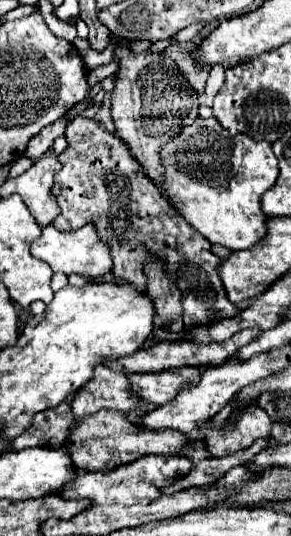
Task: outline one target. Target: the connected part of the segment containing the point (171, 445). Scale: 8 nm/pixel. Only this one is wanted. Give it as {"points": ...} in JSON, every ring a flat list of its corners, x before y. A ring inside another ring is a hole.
{"points":[[99,411,91,417,81,419,71,429,73,443,69,445,71,457,75,465,83,471,111,471,117,465,125,465,129,461,137,461,145,455,181,455,181,451,189,445,189,437,175,429,165,431,147,431,131,423,125,413,119,411]]}

